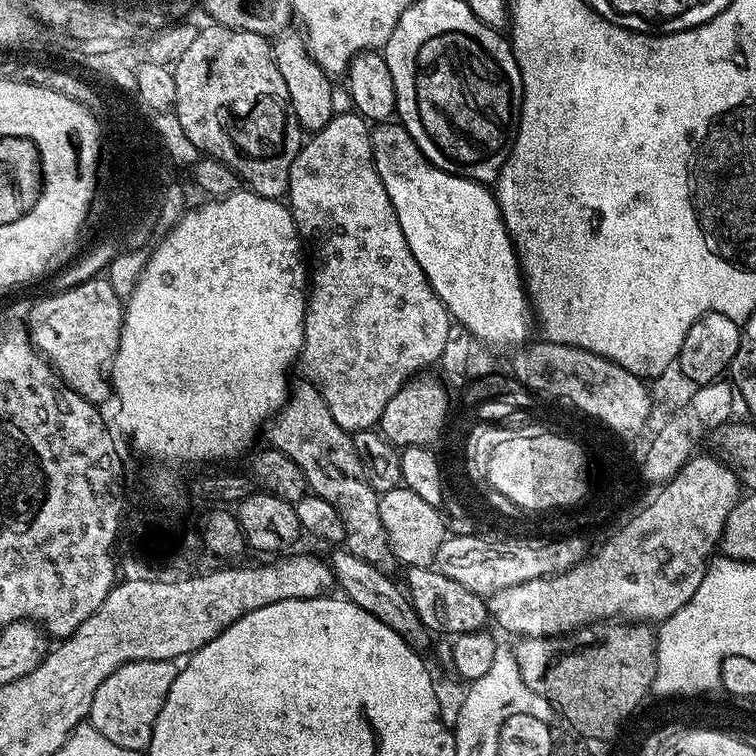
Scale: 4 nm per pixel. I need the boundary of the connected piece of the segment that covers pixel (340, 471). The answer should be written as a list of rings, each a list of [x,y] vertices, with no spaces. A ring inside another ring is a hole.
[[[299,382],[291,385],[288,399],[280,407],[280,411],[268,421],[266,425],[267,443],[277,448],[302,474],[308,483],[308,492],[318,498],[326,498],[338,510],[338,518],[342,518],[344,527],[344,539],[348,551],[354,553],[358,558],[370,562],[378,570],[389,574],[395,573],[398,561],[395,554],[390,550],[390,542],[386,538],[386,532],[382,530],[382,516],[378,514],[380,498],[377,492],[370,486],[366,474],[362,470],[362,462],[354,450],[352,436],[338,422],[334,422],[334,414],[330,414],[330,406],[322,398],[322,394],[310,382]]]

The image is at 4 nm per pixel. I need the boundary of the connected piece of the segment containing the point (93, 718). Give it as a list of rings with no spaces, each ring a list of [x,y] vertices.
[[[142,659],[124,663],[98,686],[88,711],[88,722],[110,742],[137,753],[145,751],[153,736],[153,722],[165,704],[166,694],[174,684],[179,669],[179,665],[172,660]]]

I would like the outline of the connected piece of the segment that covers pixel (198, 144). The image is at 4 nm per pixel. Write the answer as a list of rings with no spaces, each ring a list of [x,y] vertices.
[[[204,27],[197,31],[194,43],[171,69],[177,90],[174,109],[178,122],[182,122],[192,148],[233,168],[251,191],[259,196],[283,197],[288,191],[288,171],[302,143],[302,129],[288,103],[286,82],[282,82],[282,74],[274,66],[269,37],[240,29]]]

